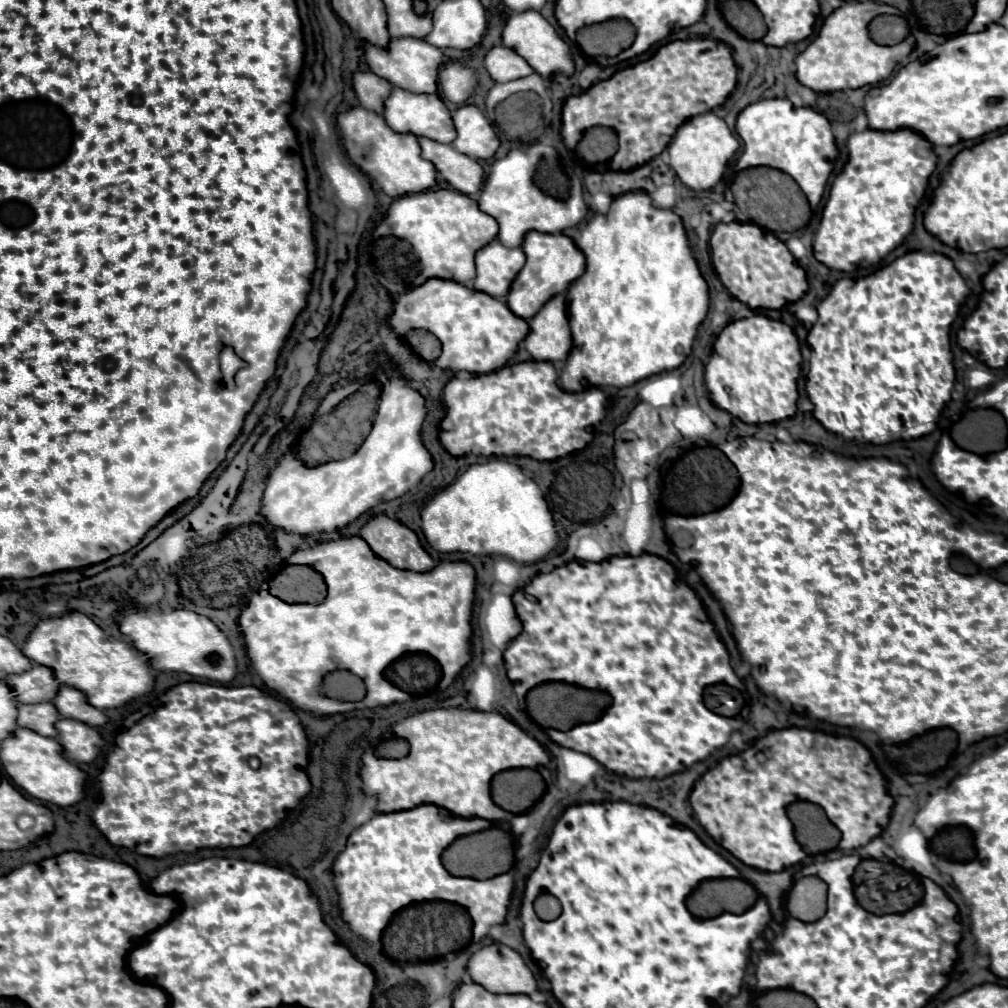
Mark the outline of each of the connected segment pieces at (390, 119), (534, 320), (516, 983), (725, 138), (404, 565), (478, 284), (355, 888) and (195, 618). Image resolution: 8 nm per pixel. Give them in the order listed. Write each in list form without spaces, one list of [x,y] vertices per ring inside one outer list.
[[[392,88],[390,96],[384,100],[384,120],[396,132],[412,132],[416,136],[426,136],[430,140],[450,144],[456,136],[450,110],[440,100],[438,94],[414,94],[402,88]]]
[[[554,296],[548,300],[542,310],[528,320],[530,332],[524,338],[524,348],[534,360],[542,362],[560,362],[566,360],[572,338],[566,316],[566,298]]]
[[[498,942],[472,954],[466,972],[494,994],[532,994],[536,990],[536,980],[522,956]]]
[[[714,112],[698,114],[690,118],[686,124],[678,128],[674,138],[668,144],[668,154],[670,154],[670,166],[678,174],[678,178],[692,190],[710,190],[712,186],[718,184],[722,178],[728,160],[736,154],[738,150],[738,140],[726,126],[722,118],[718,118]]]
[[[384,514],[372,518],[360,528],[360,538],[372,548],[372,552],[400,570],[430,572],[434,568],[432,558],[420,546],[418,536],[396,520]]]
[[[492,240],[476,252],[474,262],[474,290],[486,292],[498,300],[506,300],[510,284],[526,262],[526,256],[520,248],[506,248],[498,244],[498,240]]]
[[[420,804],[402,812],[376,814],[348,836],[346,848],[336,856],[332,866],[342,920],[366,942],[380,944],[382,930],[400,908],[422,900],[446,900],[460,904],[470,912],[474,924],[472,936],[474,942],[480,942],[488,934],[490,926],[502,924],[506,918],[512,894],[512,874],[494,876],[490,880],[454,878],[444,870],[440,854],[458,836],[482,832],[488,826],[490,822],[482,818],[458,820],[434,804]]]
[[[148,610],[132,612],[120,620],[120,634],[128,636],[130,644],[148,658],[148,664],[160,672],[186,672],[226,684],[236,674],[234,650],[218,626],[190,610],[172,610],[168,614],[152,614]]]

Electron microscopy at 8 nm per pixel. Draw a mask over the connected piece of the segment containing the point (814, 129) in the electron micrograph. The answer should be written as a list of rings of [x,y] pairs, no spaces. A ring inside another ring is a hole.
[[[758,100],[738,114],[735,132],[738,132],[742,142],[742,154],[734,166],[736,172],[752,166],[778,168],[798,182],[812,208],[820,204],[828,176],[832,172],[830,160],[838,154],[826,116],[812,108],[796,108],[790,100]]]

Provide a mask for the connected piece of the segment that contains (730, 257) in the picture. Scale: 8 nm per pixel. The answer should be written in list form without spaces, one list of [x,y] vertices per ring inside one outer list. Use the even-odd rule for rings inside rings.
[[[720,222],[720,224],[714,226],[708,244],[710,244],[710,258],[712,258],[712,264],[718,272],[720,282],[736,300],[744,302],[752,310],[754,308],[774,308],[774,310],[782,308],[784,304],[800,300],[804,296],[804,292],[808,290],[806,274],[798,266],[794,256],[788,252],[786,244],[780,242],[774,234],[770,236],[764,228],[760,228],[756,224],[750,224],[750,222]]]

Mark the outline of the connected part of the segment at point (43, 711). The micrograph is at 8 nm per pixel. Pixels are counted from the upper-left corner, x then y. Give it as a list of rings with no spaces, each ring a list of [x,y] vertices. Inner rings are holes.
[[[40,702],[40,704],[18,704],[18,726],[28,728],[32,732],[38,732],[40,736],[56,736],[56,720],[58,712],[52,702]]]

